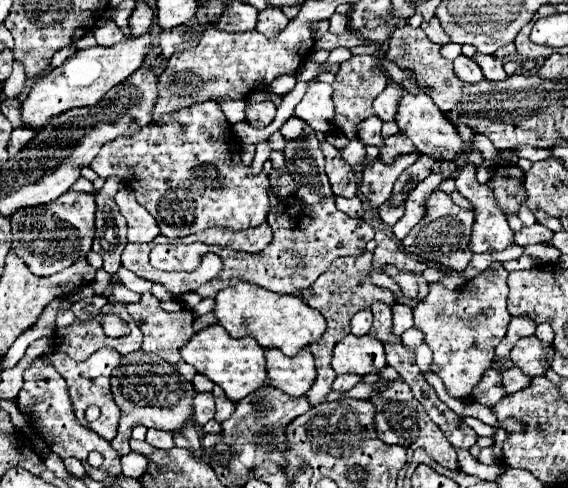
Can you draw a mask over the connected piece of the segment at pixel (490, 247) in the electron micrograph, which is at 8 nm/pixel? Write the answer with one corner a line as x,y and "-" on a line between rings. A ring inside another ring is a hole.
472,164
462,168
460,176
456,178
456,188
458,192
464,192
464,196
476,208
474,210
476,222
472,228
470,250
474,254
482,254
482,252
500,252
506,246
510,246
514,232
510,230
506,216
496,204
496,196
490,190
490,186
478,184
476,168

